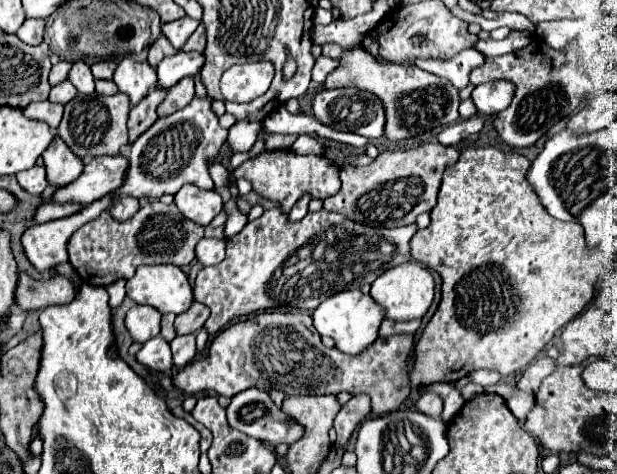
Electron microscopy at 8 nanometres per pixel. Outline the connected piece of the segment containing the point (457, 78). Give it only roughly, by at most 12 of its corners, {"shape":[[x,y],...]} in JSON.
{"shape":[[474,48],[448,60],[416,58],[408,64],[450,80],[458,90],[484,64]]}

